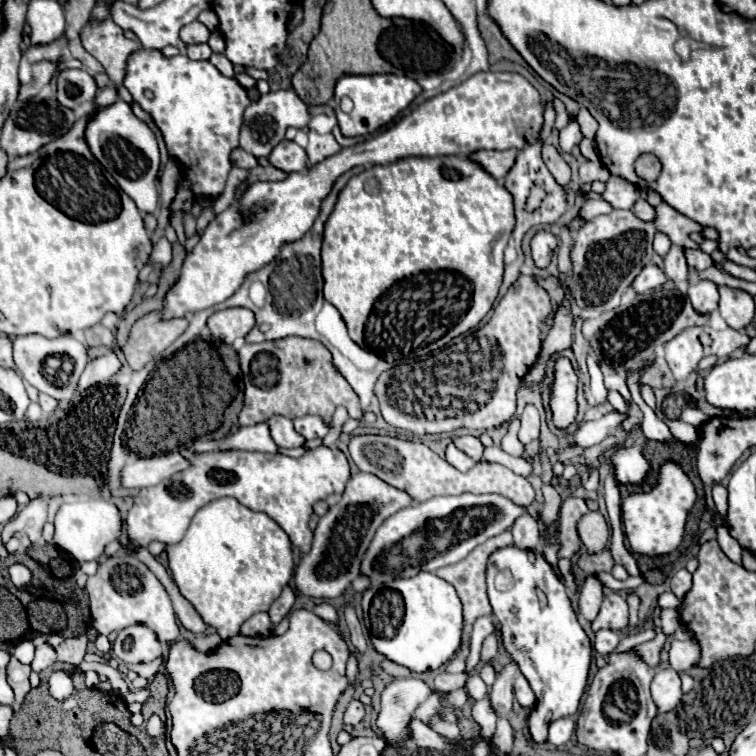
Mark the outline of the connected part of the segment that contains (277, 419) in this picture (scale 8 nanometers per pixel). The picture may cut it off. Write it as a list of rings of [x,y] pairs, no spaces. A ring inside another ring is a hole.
[[[272,416],[272,418],[268,418],[268,426],[270,426],[272,440],[280,448],[298,448],[298,446],[304,444],[304,438],[294,430],[290,418],[286,418],[286,416]]]

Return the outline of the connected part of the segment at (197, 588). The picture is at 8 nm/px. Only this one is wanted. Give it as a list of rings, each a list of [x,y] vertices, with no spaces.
[[[220,498],[200,508],[192,518],[186,536],[168,548],[168,562],[172,578],[184,598],[192,602],[206,624],[218,630],[222,640],[236,636],[242,622],[246,622],[252,614],[266,612],[294,574],[292,544],[288,534],[270,516],[246,508],[236,498]]]

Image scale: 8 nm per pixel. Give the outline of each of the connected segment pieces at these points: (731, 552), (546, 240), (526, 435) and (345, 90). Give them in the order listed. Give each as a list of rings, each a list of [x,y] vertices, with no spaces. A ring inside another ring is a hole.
[[[716,520],[714,524],[716,524],[716,528],[718,528],[718,536],[716,536],[716,540],[720,542],[720,548],[726,552],[726,556],[728,556],[732,562],[742,564],[742,548],[740,548],[740,544],[728,534],[728,530],[726,530],[724,526],[720,526],[718,520]]]
[[[540,230],[532,236],[530,248],[532,248],[532,258],[538,268],[546,268],[550,264],[552,254],[554,254],[552,246],[558,246],[558,244],[560,244],[560,238],[550,230]]]
[[[528,405],[525,407],[520,417],[520,423],[518,438],[522,444],[526,445],[532,440],[539,438],[541,418],[535,406]]]
[[[372,74],[372,76],[342,76],[336,84],[336,94],[334,94],[334,110],[338,116],[338,124],[344,136],[366,136],[382,126],[390,124],[408,104],[422,92],[416,80],[408,76],[396,76],[396,74]],[[348,96],[354,102],[354,108],[350,114],[340,110],[340,100]]]

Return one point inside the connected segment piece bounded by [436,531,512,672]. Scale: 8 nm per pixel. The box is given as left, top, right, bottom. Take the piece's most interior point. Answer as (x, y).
(467, 576)

